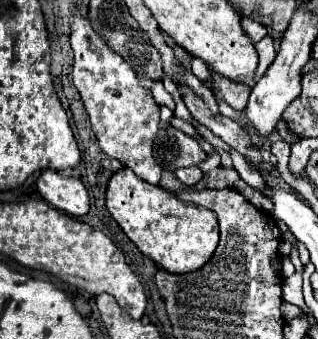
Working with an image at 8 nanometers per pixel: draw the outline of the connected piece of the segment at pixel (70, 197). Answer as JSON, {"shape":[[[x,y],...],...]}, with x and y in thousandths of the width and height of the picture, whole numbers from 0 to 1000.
{"shape":[[[132,504],[113,552],[145,599],[214,634],[258,640],[283,622],[277,563],[239,522],[201,522],[182,504]]]}

